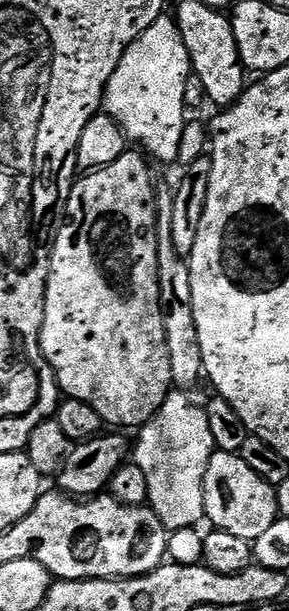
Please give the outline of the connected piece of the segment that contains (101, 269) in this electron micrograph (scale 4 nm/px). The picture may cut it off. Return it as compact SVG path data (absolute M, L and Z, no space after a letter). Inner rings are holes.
M127 151L115 163L93 173L84 174L74 180L71 195L65 200L63 220L58 224L53 238L53 250L49 256L49 282L45 288L45 314L41 328L41 350L57 380L57 388L66 398L74 397L99 411L106 426L122 425L125 429L136 430L152 420L163 407L170 390L174 388L171 379L171 359L167 356L167 335L165 316L159 303L159 275L157 274L157 198L155 184L149 174L150 162L140 152Z

